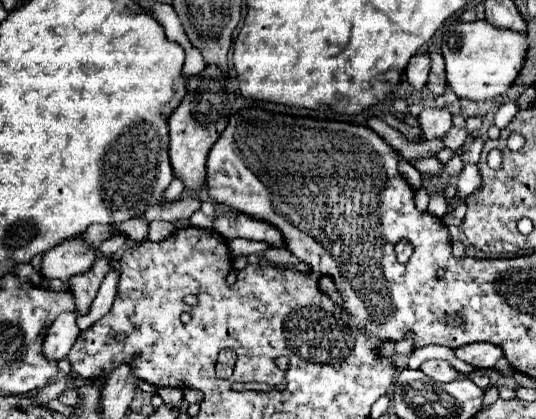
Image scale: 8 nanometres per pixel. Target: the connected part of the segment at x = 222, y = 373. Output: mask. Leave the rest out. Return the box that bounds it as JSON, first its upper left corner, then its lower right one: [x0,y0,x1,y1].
[215,350,236,379]

